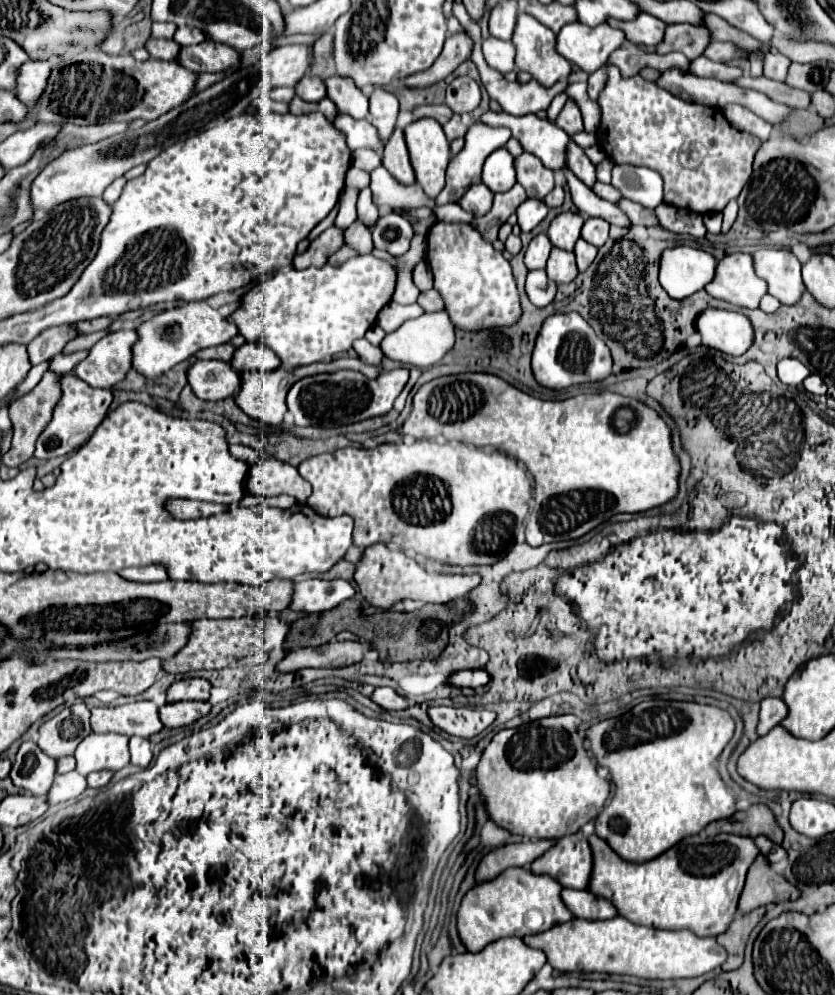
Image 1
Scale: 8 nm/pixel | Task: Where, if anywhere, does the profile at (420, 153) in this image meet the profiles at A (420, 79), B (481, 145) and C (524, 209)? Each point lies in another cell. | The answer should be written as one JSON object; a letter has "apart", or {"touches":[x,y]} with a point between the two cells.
{"A":"apart","B":{"touches":[444,177]},"C":"apart"}

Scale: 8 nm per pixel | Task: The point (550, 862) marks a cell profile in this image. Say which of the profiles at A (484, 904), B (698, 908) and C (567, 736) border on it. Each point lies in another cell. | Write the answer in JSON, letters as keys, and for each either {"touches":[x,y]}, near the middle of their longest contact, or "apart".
{"A":{"touches":[546,875]},"B":{"touches":[591,861]},"C":{"touches":[567,835]}}

